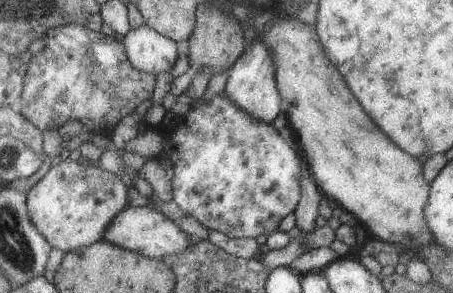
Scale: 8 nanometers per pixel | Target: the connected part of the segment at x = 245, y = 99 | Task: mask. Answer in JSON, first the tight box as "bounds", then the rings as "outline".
{"bounds":[223,36,282,124],"outline":[[[258,36],[258,41],[247,47],[228,71],[229,76],[223,93],[251,118],[271,124],[281,113],[282,97],[276,86],[275,66],[270,50],[262,42],[261,37]]]}

